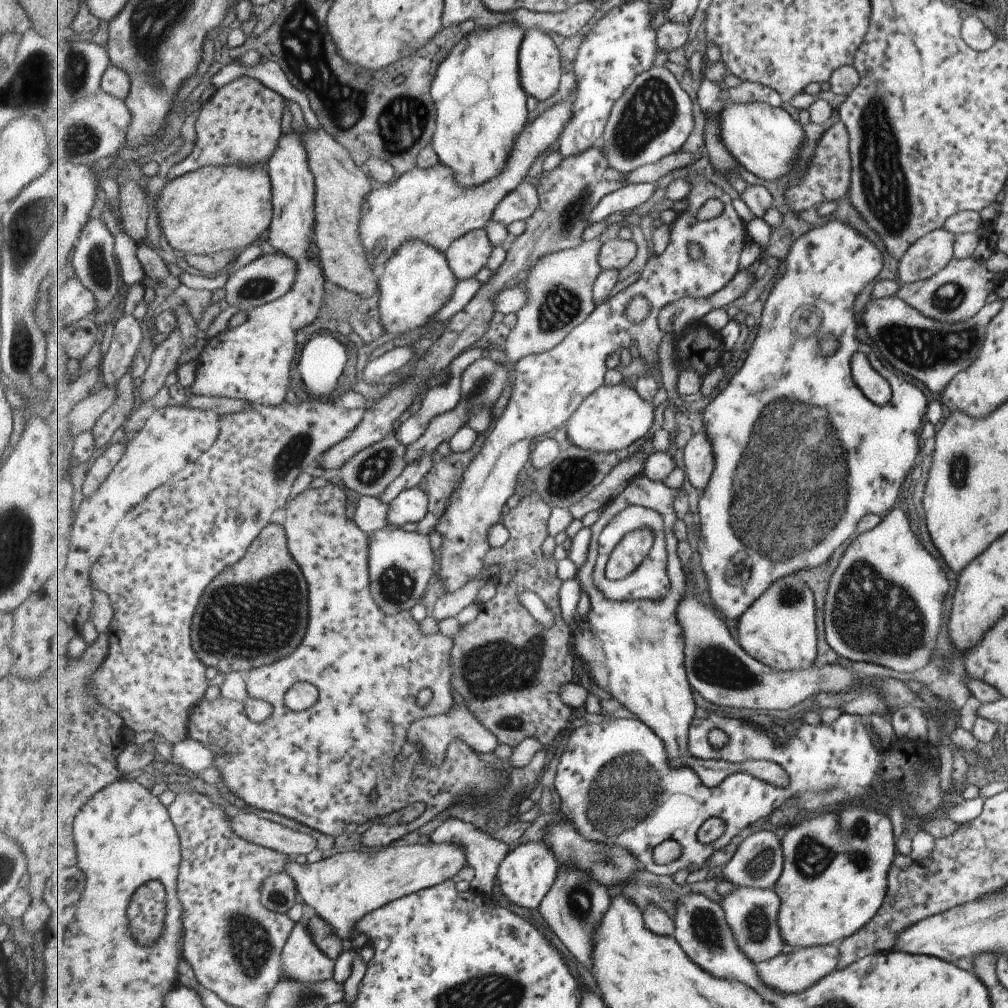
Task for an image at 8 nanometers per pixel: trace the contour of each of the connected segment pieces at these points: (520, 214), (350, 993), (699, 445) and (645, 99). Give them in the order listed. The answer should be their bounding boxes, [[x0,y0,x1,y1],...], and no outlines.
[[492,179,540,226],[285,840,469,1007],[684,432,715,490],[601,67,695,174]]

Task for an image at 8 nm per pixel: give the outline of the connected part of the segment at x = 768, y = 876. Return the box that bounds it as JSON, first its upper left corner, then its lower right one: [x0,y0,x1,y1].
[722,831,784,890]

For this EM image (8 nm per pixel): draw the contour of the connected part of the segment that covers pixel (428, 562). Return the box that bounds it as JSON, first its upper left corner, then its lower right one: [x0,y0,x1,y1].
[370,528,435,615]

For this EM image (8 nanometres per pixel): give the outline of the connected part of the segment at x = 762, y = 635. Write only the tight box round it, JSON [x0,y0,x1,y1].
[737,574,816,671]

